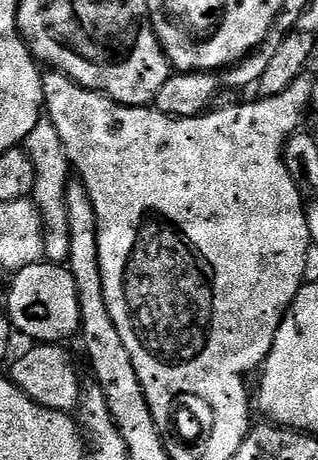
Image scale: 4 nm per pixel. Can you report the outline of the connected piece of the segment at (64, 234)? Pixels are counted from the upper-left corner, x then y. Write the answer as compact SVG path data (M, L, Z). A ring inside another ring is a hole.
M42 118L27 134L23 145L25 153L35 166L32 201L37 205L43 225L45 238L45 260L64 265L69 258L69 227L67 226L67 186L71 179L71 165L63 150L63 138L59 138L59 130L48 120Z

